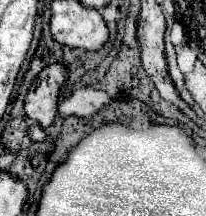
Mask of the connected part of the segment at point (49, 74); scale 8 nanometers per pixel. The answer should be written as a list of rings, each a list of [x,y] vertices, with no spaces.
[[[64,63],[44,67],[28,89],[24,101],[26,117],[36,119],[44,129],[50,127],[58,115],[58,97],[66,81],[68,81],[68,67]]]

